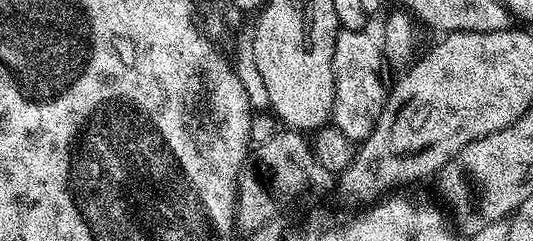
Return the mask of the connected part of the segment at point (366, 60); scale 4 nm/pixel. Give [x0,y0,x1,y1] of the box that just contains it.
[331,30,389,144]

